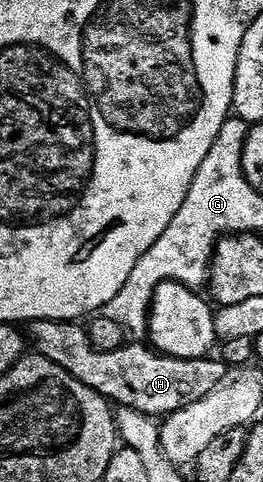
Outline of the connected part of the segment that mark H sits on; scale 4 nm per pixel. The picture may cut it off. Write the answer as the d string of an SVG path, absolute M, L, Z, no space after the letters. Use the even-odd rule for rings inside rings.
M40 319L31 322L29 327L28 339L37 354L60 365L60 369L103 395L111 404L151 417L165 417L188 405L196 405L200 397L208 397L208 393L220 385L227 372L217 358L177 359L155 351L150 345L127 345L115 351L98 351L90 341L89 330L78 321Z

